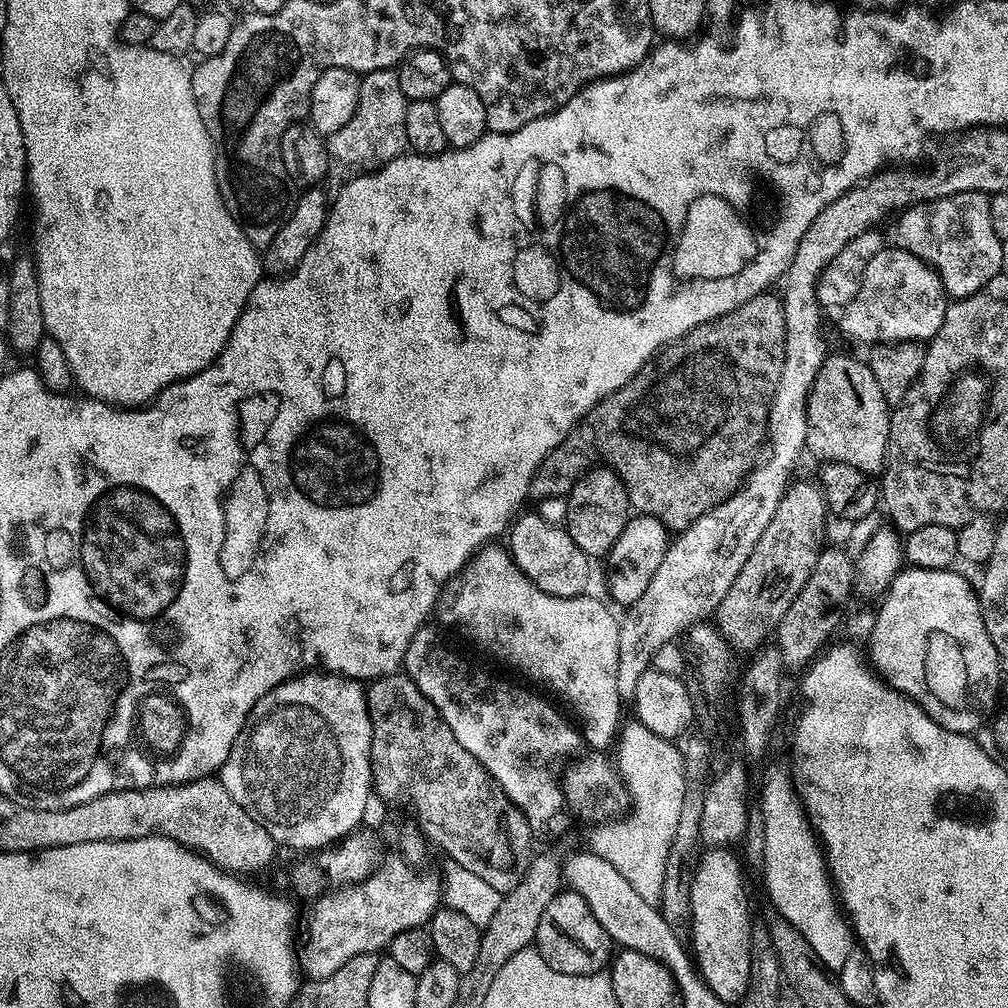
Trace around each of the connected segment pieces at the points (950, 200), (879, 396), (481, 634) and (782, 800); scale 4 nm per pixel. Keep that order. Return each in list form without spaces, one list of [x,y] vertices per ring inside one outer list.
[[[959,192],[946,198],[925,200],[923,204],[904,208],[895,220],[895,247],[904,248],[931,266],[953,301],[982,290],[1004,268],[1006,244],[990,222],[990,199],[985,193]]]
[[[828,354],[824,364],[812,383],[808,395],[808,443],[807,451],[813,452],[820,462],[846,462],[846,466],[854,466],[869,474],[876,474],[883,469],[887,454],[888,435],[890,434],[890,405],[878,386],[878,378],[868,368],[863,359],[855,360],[852,356],[834,356]]]
[[[489,542],[480,549],[479,553],[472,557],[468,567],[464,568],[452,580],[448,581],[446,587],[441,591],[440,599],[436,601],[434,609],[435,615],[440,615],[440,620],[444,624],[449,624],[452,628],[457,628],[460,632],[465,632],[474,643],[480,648],[485,648],[492,656],[497,656],[504,664],[509,664],[516,672],[521,672],[524,676],[529,676],[532,680],[537,680],[540,684],[545,684],[548,688],[553,688],[570,707],[576,711],[575,719],[578,721],[579,727],[582,729],[582,740],[585,745],[593,752],[607,753],[608,747],[615,745],[618,740],[618,733],[622,727],[622,719],[620,720],[620,707],[622,701],[618,694],[618,634],[621,625],[612,617],[612,612],[600,600],[595,600],[592,594],[583,596],[571,596],[570,598],[562,598],[561,596],[551,596],[542,590],[538,590],[538,586],[534,586],[534,582],[530,582],[530,578],[526,578],[522,574],[520,568],[512,561],[512,553],[507,547],[501,546],[499,543]]]
[[[787,771],[776,772],[765,782],[760,792],[758,811],[766,826],[762,875],[773,906],[780,911],[777,913],[782,919],[794,926],[802,938],[806,938],[823,964],[832,970],[840,969],[842,962],[846,962],[846,954],[850,954],[854,947],[854,932],[838,907],[824,850],[808,823],[804,805],[796,795],[796,785]]]

